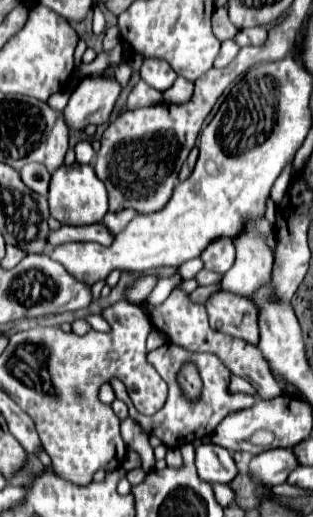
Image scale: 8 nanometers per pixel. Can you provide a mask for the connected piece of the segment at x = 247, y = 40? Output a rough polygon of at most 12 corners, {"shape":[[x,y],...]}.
{"shape":[[265,27],[241,29],[233,41],[261,45],[267,39]]}

